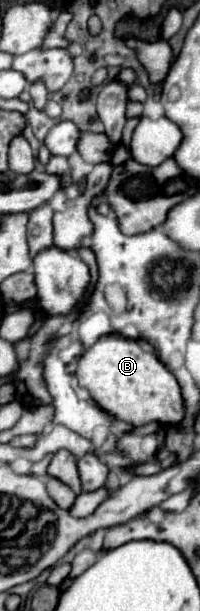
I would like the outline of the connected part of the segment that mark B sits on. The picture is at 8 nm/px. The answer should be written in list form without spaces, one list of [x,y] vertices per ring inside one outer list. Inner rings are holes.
[[[115,334],[101,336],[89,350],[79,356],[75,376],[79,380],[79,386],[83,386],[91,394],[91,398],[117,420],[125,420],[133,426],[143,426],[149,422],[177,424],[183,418],[183,398],[175,376],[151,352],[145,352],[137,340],[127,340]]]

